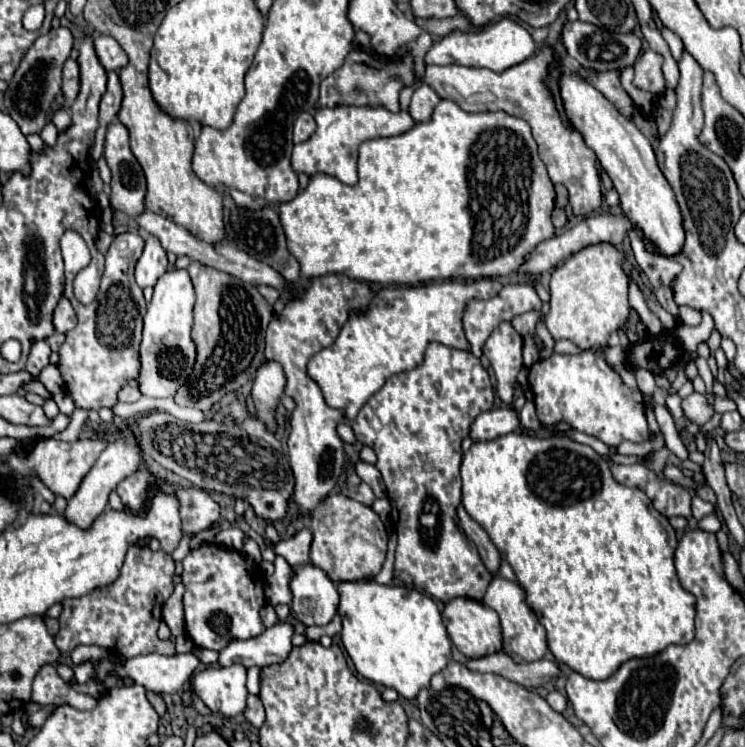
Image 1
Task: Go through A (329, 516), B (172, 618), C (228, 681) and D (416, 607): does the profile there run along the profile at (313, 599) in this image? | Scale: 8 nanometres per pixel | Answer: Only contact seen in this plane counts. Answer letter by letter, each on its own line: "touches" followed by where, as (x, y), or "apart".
A: touches (322, 570)
B: apart
C: apart
D: touches (338, 597)

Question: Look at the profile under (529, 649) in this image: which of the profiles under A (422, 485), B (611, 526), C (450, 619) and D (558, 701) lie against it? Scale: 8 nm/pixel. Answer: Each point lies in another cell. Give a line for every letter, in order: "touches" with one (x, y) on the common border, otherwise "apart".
A: touches (486, 590)
B: touches (534, 614)
C: touches (498, 621)
D: apart

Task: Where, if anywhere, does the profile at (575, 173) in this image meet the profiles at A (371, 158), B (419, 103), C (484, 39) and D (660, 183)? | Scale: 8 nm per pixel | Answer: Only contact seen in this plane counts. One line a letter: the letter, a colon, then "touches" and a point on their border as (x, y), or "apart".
A: touches (513, 116)
B: touches (432, 88)
C: touches (483, 67)
D: touches (581, 134)

